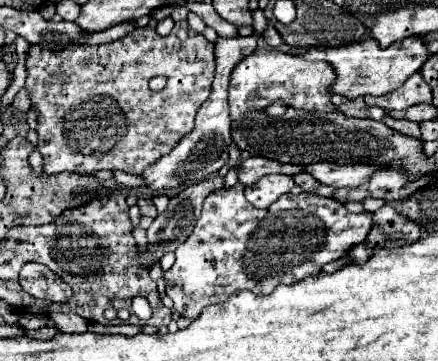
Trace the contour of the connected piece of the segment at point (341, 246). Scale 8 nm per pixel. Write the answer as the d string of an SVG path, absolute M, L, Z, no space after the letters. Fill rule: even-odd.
M242 184L234 188L214 190L202 206L202 214L184 244L176 248L176 262L164 274L166 294L174 300L174 310L184 318L196 319L206 306L224 302L232 292L250 290L254 294L270 294L278 284L296 284L306 276L318 274L324 264L342 258L346 250L366 240L372 228L372 214L350 214L334 198L322 198L316 194L284 194L272 206L260 210L254 208L242 194Z

